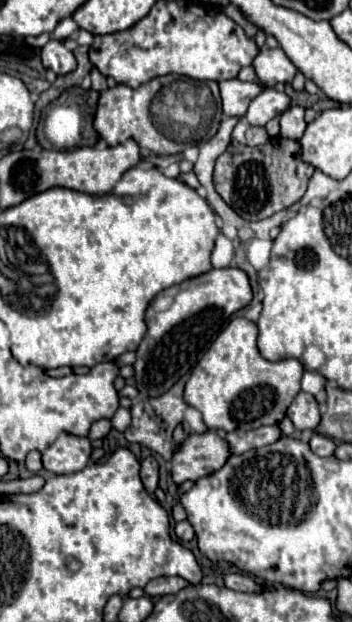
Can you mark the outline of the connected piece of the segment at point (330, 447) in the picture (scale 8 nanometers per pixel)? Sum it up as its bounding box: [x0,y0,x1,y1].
[310,434,336,456]

